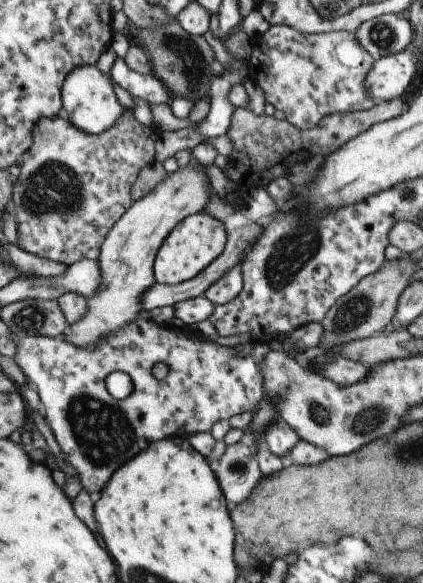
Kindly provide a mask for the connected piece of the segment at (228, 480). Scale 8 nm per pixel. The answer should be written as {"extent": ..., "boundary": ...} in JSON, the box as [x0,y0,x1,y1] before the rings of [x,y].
{"extent":[215,440,262,509],"boundary":[[[240,440],[227,445],[223,454],[217,459],[215,478],[219,490],[225,499],[226,509],[243,502],[249,492],[262,477],[258,468],[254,447]]]}

